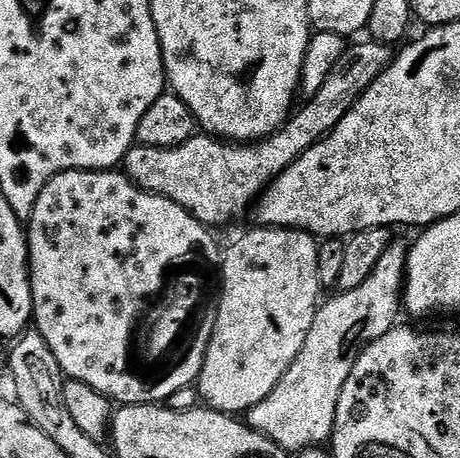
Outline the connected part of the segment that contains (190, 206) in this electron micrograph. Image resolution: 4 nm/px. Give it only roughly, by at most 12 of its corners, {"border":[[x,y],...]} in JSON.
{"border":[[351,44],[271,137],[135,143],[124,172],[202,225],[253,206],[391,60]]}

